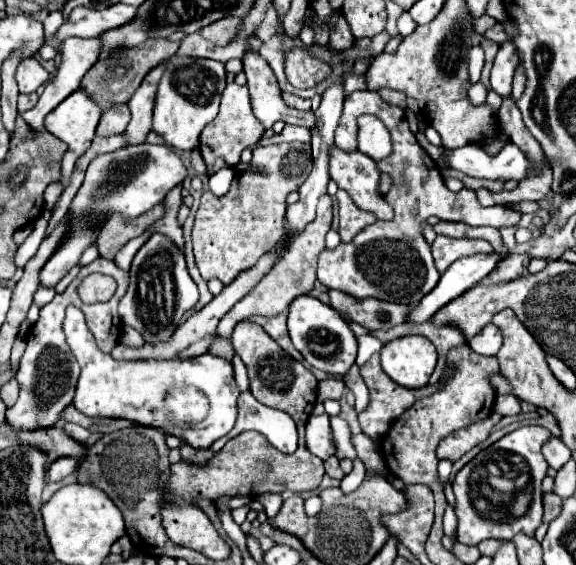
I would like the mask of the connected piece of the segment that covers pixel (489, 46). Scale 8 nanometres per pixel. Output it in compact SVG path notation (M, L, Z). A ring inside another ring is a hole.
M480 41L480 45L486 51L486 65L484 65L484 71L482 71L482 83L488 85L488 77L490 77L490 69L492 69L492 61L494 61L494 55L498 51L498 45L494 41Z

